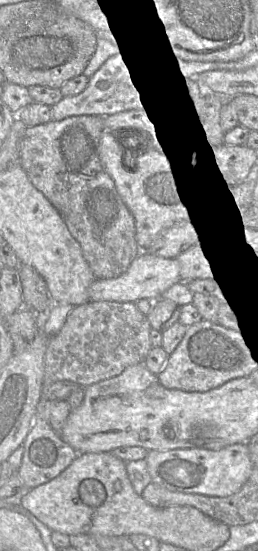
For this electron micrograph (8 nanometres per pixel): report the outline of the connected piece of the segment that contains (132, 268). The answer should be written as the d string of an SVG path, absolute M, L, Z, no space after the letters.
M142 251L122 275L112 279L96 278L88 289L89 301L137 302L141 299L157 300L172 285L181 282L177 258L163 258Z

